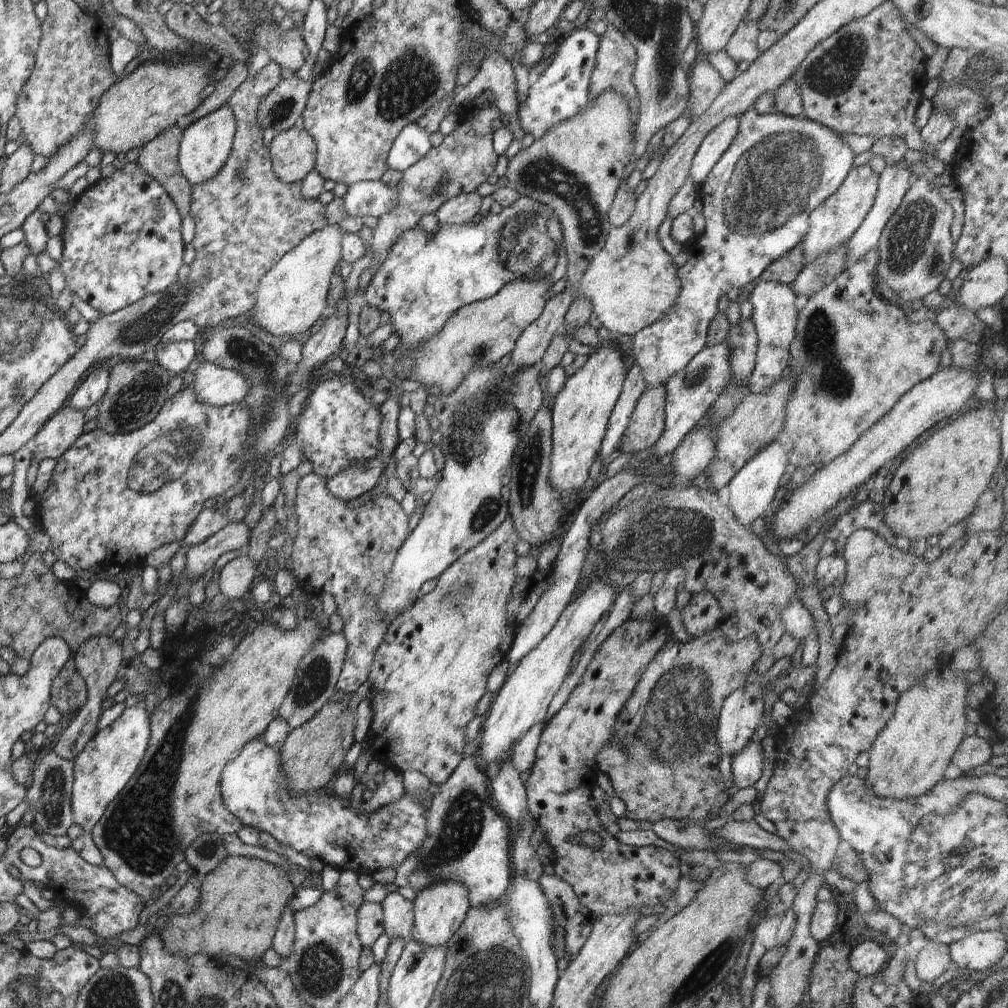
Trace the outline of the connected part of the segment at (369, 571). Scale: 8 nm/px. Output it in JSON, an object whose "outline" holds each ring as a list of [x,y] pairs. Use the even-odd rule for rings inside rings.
{"outline":[[[309,473],[298,481],[295,499],[297,516],[297,534],[293,539],[292,557],[288,559],[289,571],[296,578],[297,588],[307,597],[334,596],[337,614],[344,621],[341,632],[347,640],[346,658],[343,662],[337,690],[346,694],[354,693],[369,680],[370,667],[378,647],[386,636],[389,624],[395,619],[381,615],[378,601],[387,583],[388,573],[400,547],[404,544],[408,532],[409,517],[400,507],[399,502],[387,493],[374,494],[364,505],[349,508],[349,501],[333,497],[328,490],[326,478],[316,473]]]}

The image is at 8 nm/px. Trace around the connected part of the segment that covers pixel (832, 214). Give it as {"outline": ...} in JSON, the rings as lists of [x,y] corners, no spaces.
{"outline":[[[853,166],[844,182],[820,206],[817,206],[809,216],[808,232],[801,240],[803,253],[807,264],[815,261],[816,257],[825,255],[829,250],[837,249],[842,243],[846,244],[858,230],[867,212],[872,208],[879,183],[879,174],[871,166]]]}

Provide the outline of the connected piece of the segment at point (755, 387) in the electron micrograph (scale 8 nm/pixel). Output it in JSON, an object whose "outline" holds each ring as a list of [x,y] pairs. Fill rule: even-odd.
{"outline":[[[760,281],[752,290],[749,300],[753,306],[751,319],[759,341],[755,354],[755,367],[747,384],[749,392],[763,393],[779,381],[789,369],[792,360],[790,345],[795,337],[799,312],[794,305],[795,292],[784,283]]]}

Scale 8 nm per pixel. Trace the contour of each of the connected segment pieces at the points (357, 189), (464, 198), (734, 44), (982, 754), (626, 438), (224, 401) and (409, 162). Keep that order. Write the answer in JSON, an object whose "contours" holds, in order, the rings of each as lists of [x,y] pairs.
{"contours":[[[[360,181],[348,187],[343,196],[346,212],[357,216],[376,216],[380,218],[395,209],[397,190],[383,181]]],[[[476,191],[464,193],[443,202],[435,215],[440,225],[463,225],[480,212],[481,204],[482,197]]],[[[743,20],[726,43],[724,50],[737,63],[742,60],[747,60],[750,63],[755,61],[762,53],[758,50],[755,41],[759,31],[760,26],[757,21]]],[[[973,735],[964,737],[951,761],[963,773],[966,773],[968,770],[976,768],[976,766],[986,764],[992,756],[992,747],[988,744],[988,741],[978,737],[978,735]]],[[[665,386],[645,390],[620,439],[618,453],[630,452],[633,455],[650,450],[661,437],[664,427]]],[[[200,353],[195,358],[200,366],[195,370],[192,386],[204,404],[224,406],[245,400],[251,384],[244,374],[205,361]]],[[[417,122],[406,125],[404,130],[398,133],[392,143],[392,148],[389,150],[387,158],[389,168],[404,172],[421,158],[424,158],[432,148],[429,136],[429,132],[421,129]]]]}

